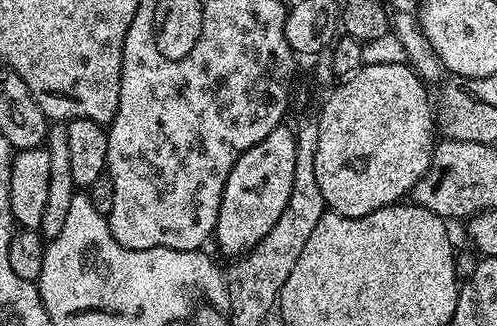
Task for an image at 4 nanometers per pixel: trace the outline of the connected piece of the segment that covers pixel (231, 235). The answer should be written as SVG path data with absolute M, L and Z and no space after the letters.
M287 125L275 127L273 133L269 133L269 137L257 141L257 145L253 145L253 149L241 153L241 157L233 165L233 169L225 181L225 189L221 197L221 209L213 236L214 242L219 242L221 254L238 257L248 247L253 246L258 239L265 237L265 233L269 233L269 229L273 229L273 225L277 223L277 217L281 215L289 201L289 193L293 191L294 164L295 131L292 128L287 128Z

